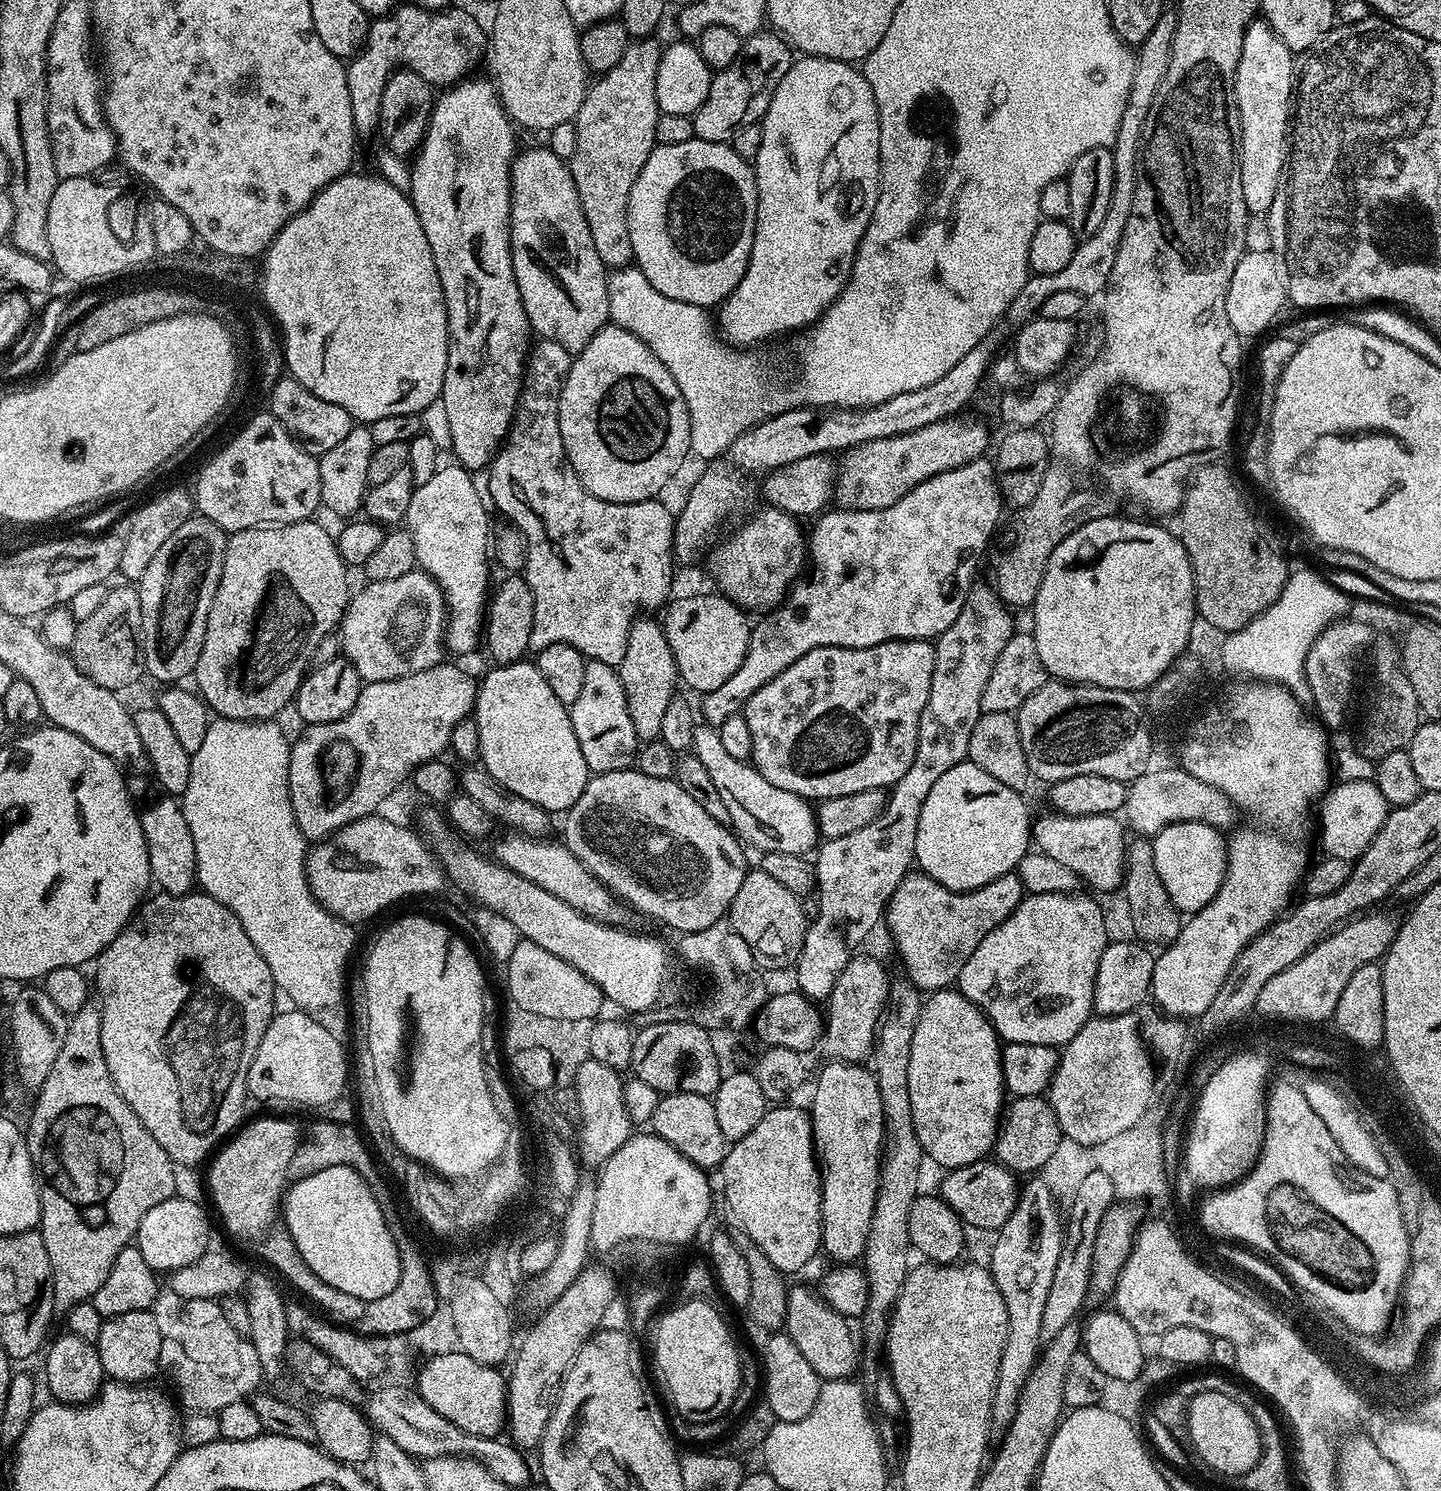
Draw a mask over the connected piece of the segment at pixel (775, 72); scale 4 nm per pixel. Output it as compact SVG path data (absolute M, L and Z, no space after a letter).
M761 30L756 35L747 37L741 43L740 53L735 62L719 69L713 75L710 94L706 98L706 102L702 102L702 106L692 117L695 139L726 144L732 141L734 134L738 134L738 130L743 130L744 127L751 124L760 124L774 98L774 90L778 90L778 82L782 82L782 78L786 78L793 59L794 52L788 41L775 31Z

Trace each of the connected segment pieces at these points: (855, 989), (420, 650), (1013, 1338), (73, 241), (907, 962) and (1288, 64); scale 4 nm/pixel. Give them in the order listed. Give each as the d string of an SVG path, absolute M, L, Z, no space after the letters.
M863 954L853 956L843 968L826 1002L826 1014L831 1021L829 1024L827 1021L820 1043L825 1059L837 1063L863 1063L871 1055L891 985L892 980L880 961Z
M413 570L410 574L402 574L402 578L393 580L373 580L365 583L365 588L360 593L353 595L348 601L348 606L344 610L344 616L338 625L338 635L340 637L340 650L343 659L349 660L358 670L361 681L373 684L374 682L386 682L394 678L402 678L406 674L418 674L418 670L430 670L432 666L438 666L446 656L444 646L444 626L446 623L446 609L444 607L444 592L436 584L433 576L428 576L423 570Z
M1032 1178L1027 1185L1023 1185L1020 1193L1020 1200L1016 1203L1016 1209L1014 1214L1010 1214L1010 1218L1006 1218L1006 1222L995 1233L994 1239L996 1241L992 1244L992 1264L990 1263L990 1271L994 1282L998 1286L998 1290L1002 1294L1002 1302L1006 1302L1006 1318L1008 1319L1008 1329L1006 1330L1006 1346L1002 1346L1002 1362L998 1364L998 1378L996 1379L996 1385L994 1386L994 1398L990 1402L990 1432L993 1437L1003 1437L1007 1432L1010 1422L1014 1422L1014 1414L1018 1410L1018 1398L1020 1397L1020 1391L1026 1386L1026 1378L1030 1378L1030 1370L1034 1370L1036 1365L1036 1357L1039 1355L1042 1341L1040 1335L1042 1334L1042 1314L1046 1311L1046 1294L1050 1292L1050 1282L1054 1279L1054 1270L1058 1267L1058 1258L1062 1254L1064 1249L1064 1230L1066 1227L1065 1221L1062 1219L1062 1208L1060 1212L1058 1199L1051 1192L1050 1187L1046 1184L1044 1179Z
M90 176L60 180L54 190L54 198L50 198L50 260L55 271L59 275L61 272L72 284L88 284L91 280L120 276L128 272L124 264L132 260L132 256L128 256L128 252L120 248L118 238L114 238L109 227L109 207L114 192L98 181L99 179Z
M919 870L905 876L888 903L886 928L888 924L889 934L896 939L896 952L908 971L907 979L928 994L955 985L962 966L978 950L978 942L1006 922L1025 895L1022 878L1016 872L1002 874L1002 878L994 878L973 892L946 890Z
M1262 18L1253 20L1246 30L1234 90L1236 91L1234 116L1238 121L1238 171L1242 182L1242 198L1253 217L1263 217L1270 210L1270 206L1274 206L1274 198L1281 195L1280 179L1283 176L1285 179L1286 165L1290 160L1290 101L1294 96L1294 53Z

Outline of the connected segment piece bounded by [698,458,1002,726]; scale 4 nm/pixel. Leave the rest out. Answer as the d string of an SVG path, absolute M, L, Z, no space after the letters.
M981 458L974 462L966 462L966 466L958 466L954 470L946 470L942 474L934 474L934 478L926 478L910 494L898 498L894 506L886 506L886 510L850 510L849 508L837 507L836 512L828 510L815 521L812 532L810 528L810 572L812 577L805 584L801 582L793 583L784 603L776 605L767 614L761 615L760 620L751 625L750 646L742 666L734 670L734 674L718 686L718 690L710 690L703 693L701 704L698 704L698 712L707 723L719 726L726 722L733 714L739 713L743 709L744 703L751 698L759 688L766 686L770 678L782 674L786 666L798 662L802 654L810 654L810 650L815 648L825 648L826 646L838 646L839 648L865 648L866 646L878 646L882 642L891 640L926 640L935 641L946 630L950 630L950 625L954 623L954 618L958 618L960 613L961 601L952 597L952 583L956 580L956 575L960 572L960 567L968 568L975 562L976 556L980 556L988 548L988 543L992 540L992 535L996 532L996 523L1000 520L1000 508L1002 509L1002 493L1000 481L996 475L996 466L991 459Z

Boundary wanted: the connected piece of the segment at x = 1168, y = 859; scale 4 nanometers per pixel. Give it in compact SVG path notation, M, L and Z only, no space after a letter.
M1198 820L1178 822L1163 828L1157 836L1151 837L1151 842L1154 846L1154 867L1158 870L1158 878L1162 878L1162 886L1166 886L1166 894L1170 894L1170 902L1174 902L1182 914L1201 912L1218 894L1226 874L1228 846L1221 829L1212 828Z

